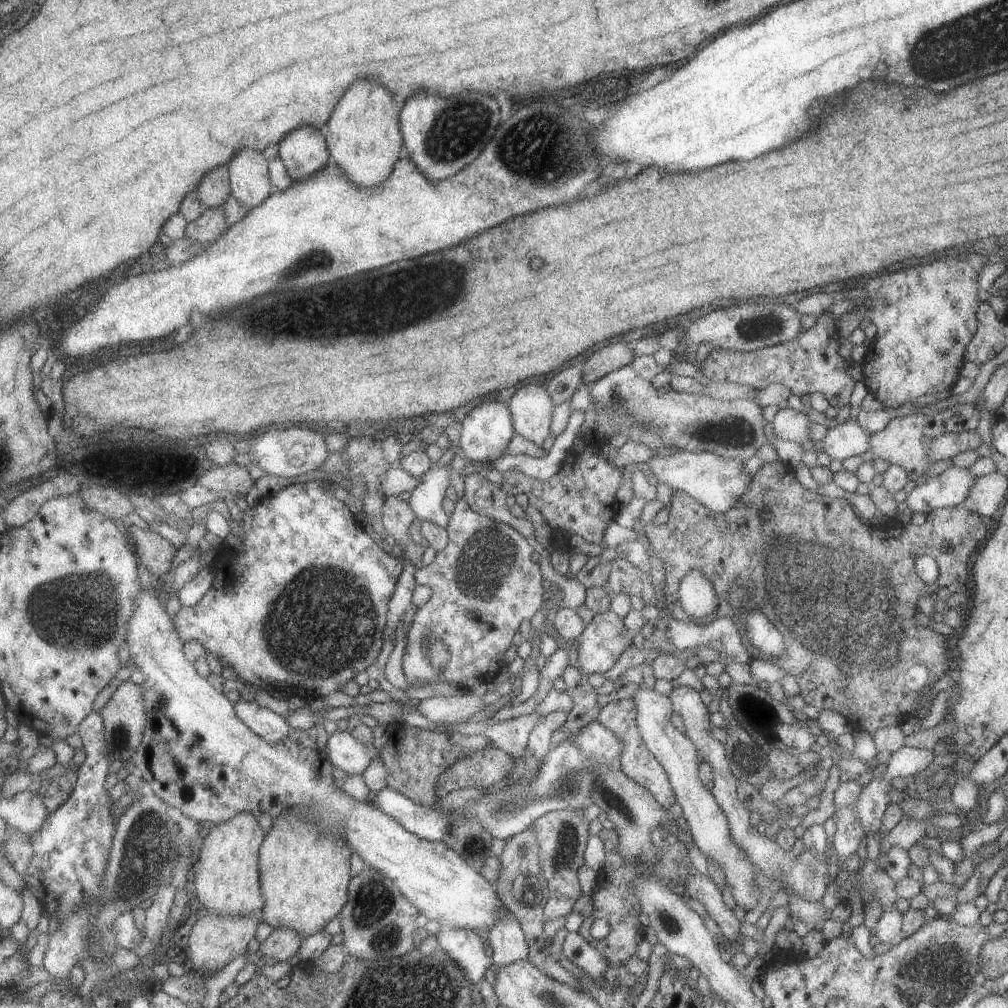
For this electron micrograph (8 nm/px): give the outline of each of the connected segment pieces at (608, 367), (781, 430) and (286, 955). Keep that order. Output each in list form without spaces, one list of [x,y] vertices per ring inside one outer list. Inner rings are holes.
[[[618,342],[610,344],[598,352],[594,352],[581,366],[583,370],[582,381],[584,383],[595,382],[603,376],[630,365],[634,360],[634,350],[631,344]]]
[[[788,408],[779,410],[770,426],[776,439],[802,445],[812,438],[812,424],[805,412]]]
[[[279,928],[262,943],[262,951],[265,956],[273,956],[279,960],[294,958],[300,952],[300,946],[306,939],[294,928]]]

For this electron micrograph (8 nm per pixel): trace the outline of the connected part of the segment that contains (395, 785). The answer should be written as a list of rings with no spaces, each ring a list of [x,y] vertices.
[[[392,723],[386,728],[389,741],[383,748],[381,758],[384,758],[388,770],[390,770],[390,784],[394,790],[403,792],[414,802],[422,806],[432,806],[436,810],[442,809],[442,797],[438,796],[437,785],[440,776],[458,760],[466,758],[473,752],[468,748],[452,742],[451,733],[426,730],[413,727],[408,723]]]

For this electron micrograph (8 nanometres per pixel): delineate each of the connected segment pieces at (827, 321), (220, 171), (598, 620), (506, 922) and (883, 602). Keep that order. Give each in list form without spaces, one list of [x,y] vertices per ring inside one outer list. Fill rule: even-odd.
[[[826,311],[817,318],[814,326],[803,330],[794,340],[755,351],[714,348],[704,361],[695,363],[695,366],[703,372],[706,382],[726,381],[752,386],[760,391],[772,383],[784,384],[800,397],[820,392],[832,407],[840,410],[850,405],[850,396],[856,382],[846,372],[846,361],[838,353],[841,336],[837,324],[838,317]]]
[[[218,166],[206,174],[206,178],[199,184],[200,198],[208,208],[226,206],[232,198],[233,184],[230,169],[227,166]]]
[[[609,604],[605,612],[596,614],[578,640],[578,662],[580,662],[581,673],[584,676],[594,674],[594,672],[604,674],[614,666],[616,660],[620,658],[628,646],[626,638],[622,636],[624,630],[626,630],[624,620],[616,612],[612,612]]]
[[[507,906],[502,910],[498,924],[487,935],[494,950],[498,968],[514,964],[518,960],[531,960],[531,946],[522,921]]]
[[[780,459],[774,462],[766,462],[752,478],[752,484],[748,488],[748,492],[736,500],[734,508],[730,508],[728,512],[717,513],[711,511],[708,507],[692,498],[687,492],[674,491],[670,501],[670,517],[668,522],[663,524],[650,523],[643,530],[650,542],[648,547],[652,548],[663,562],[665,570],[665,581],[662,590],[665,594],[665,603],[672,611],[672,616],[680,622],[690,624],[711,623],[717,618],[730,616],[738,628],[740,636],[746,638],[746,648],[754,661],[763,658],[762,653],[754,648],[746,636],[746,628],[744,628],[744,620],[740,618],[740,608],[736,606],[728,606],[726,604],[726,596],[722,596],[732,582],[744,582],[750,588],[754,588],[754,596],[750,602],[762,602],[764,604],[764,612],[776,612],[778,614],[792,614],[792,638],[802,638],[802,648],[804,652],[810,654],[822,654],[826,646],[816,646],[816,642],[808,642],[808,638],[822,638],[818,636],[818,622],[824,620],[824,624],[828,626],[828,634],[832,636],[834,642],[840,642],[840,646],[828,646],[830,656],[838,658],[834,662],[842,660],[842,654],[846,654],[848,650],[858,652],[858,656],[848,656],[848,660],[854,660],[856,664],[882,664],[886,660],[880,660],[880,656],[868,656],[868,650],[890,650],[896,652],[898,644],[906,638],[916,638],[916,626],[922,628],[928,626],[931,618],[926,616],[918,607],[918,600],[924,596],[931,596],[936,593],[938,588],[942,586],[950,586],[952,582],[966,582],[968,574],[972,573],[972,569],[968,568],[972,553],[978,551],[978,543],[986,538],[988,534],[989,523],[984,516],[980,516],[978,512],[964,510],[964,508],[941,508],[932,510],[928,513],[928,517],[922,526],[908,523],[906,526],[900,526],[898,522],[890,524],[888,522],[881,523],[876,526],[866,522],[856,511],[856,508],[848,501],[848,498],[832,498],[818,493],[811,492],[806,489],[796,479],[793,469],[784,464]],[[858,524],[858,528],[866,528],[868,530],[868,554],[874,560],[868,560],[862,552],[854,550],[848,542],[850,536],[846,536],[846,542],[840,536],[836,536],[832,530],[828,528],[854,528]],[[922,554],[932,556],[938,563],[940,576],[932,583],[922,582],[918,578],[915,571],[915,560]],[[690,570],[700,570],[716,588],[718,600],[724,602],[724,610],[722,607],[718,609],[716,614],[708,616],[701,620],[694,620],[684,612],[679,596],[678,588],[680,581]],[[762,578],[766,580],[766,588],[768,584],[782,584],[776,586],[774,590],[766,590],[766,594],[762,594]]]

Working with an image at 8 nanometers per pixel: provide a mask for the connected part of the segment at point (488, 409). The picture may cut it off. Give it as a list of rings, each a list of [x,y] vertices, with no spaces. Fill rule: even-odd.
[[[497,398],[476,404],[464,419],[460,446],[465,451],[466,461],[474,460],[484,464],[495,462],[506,454],[510,442],[518,434],[511,404]]]

